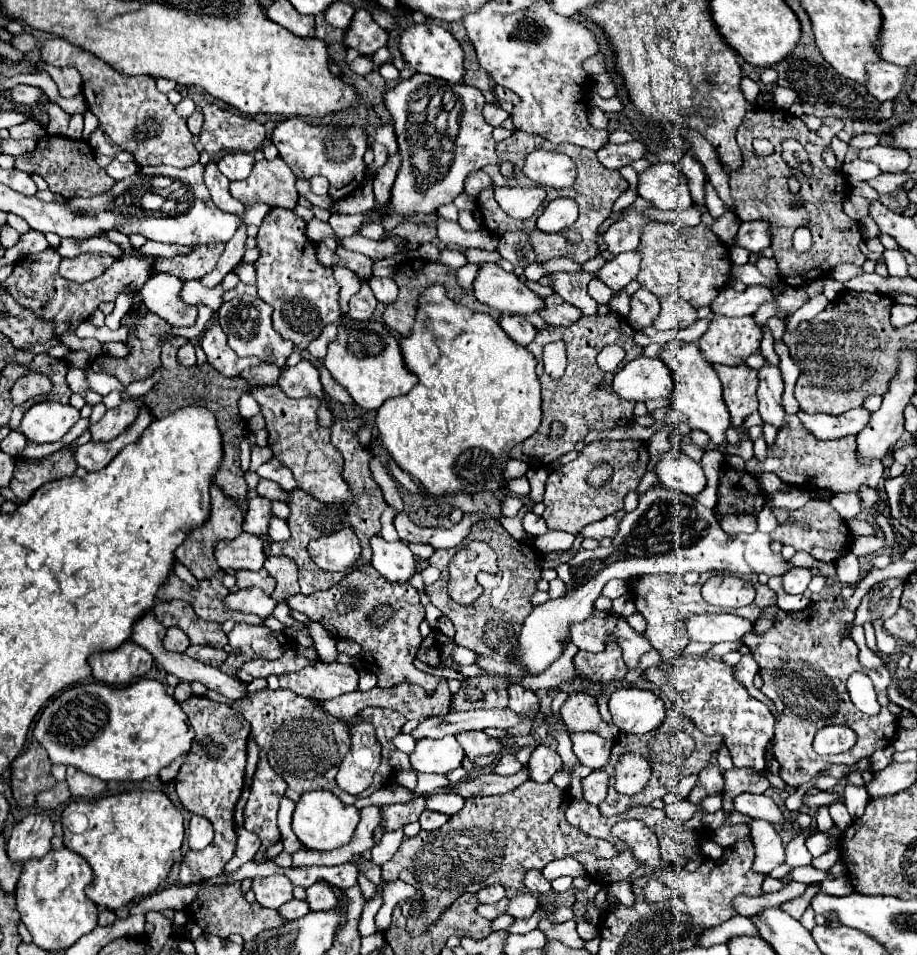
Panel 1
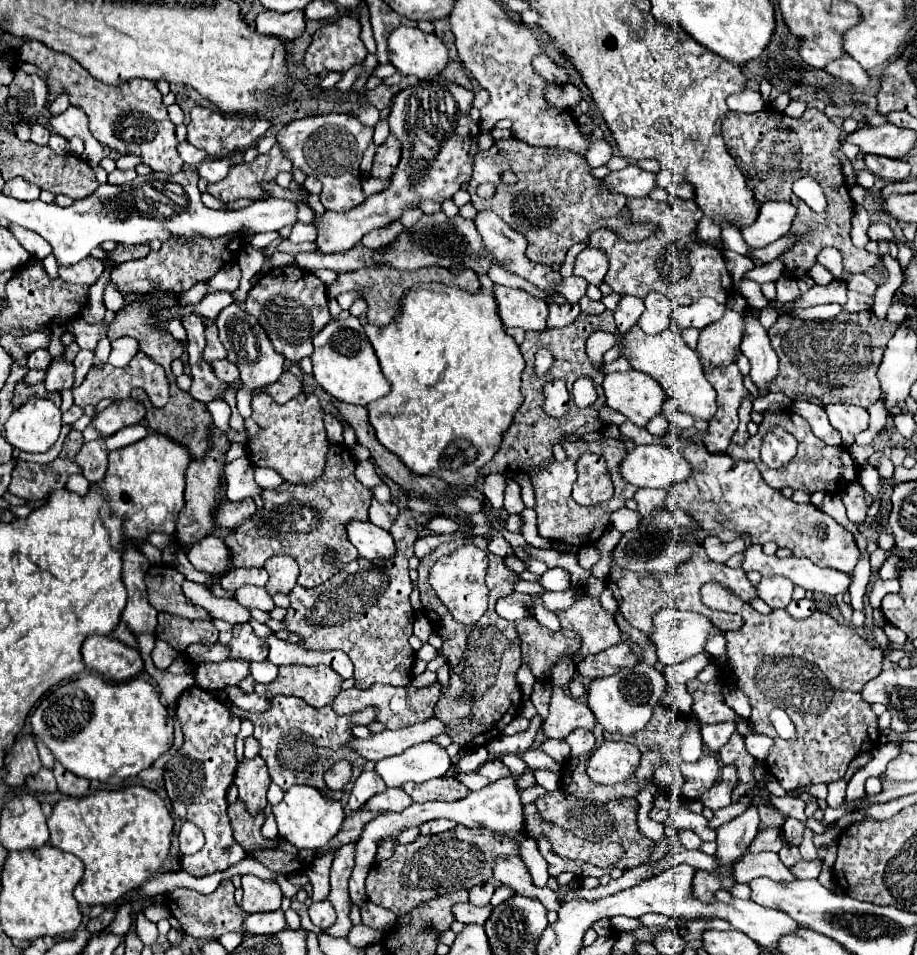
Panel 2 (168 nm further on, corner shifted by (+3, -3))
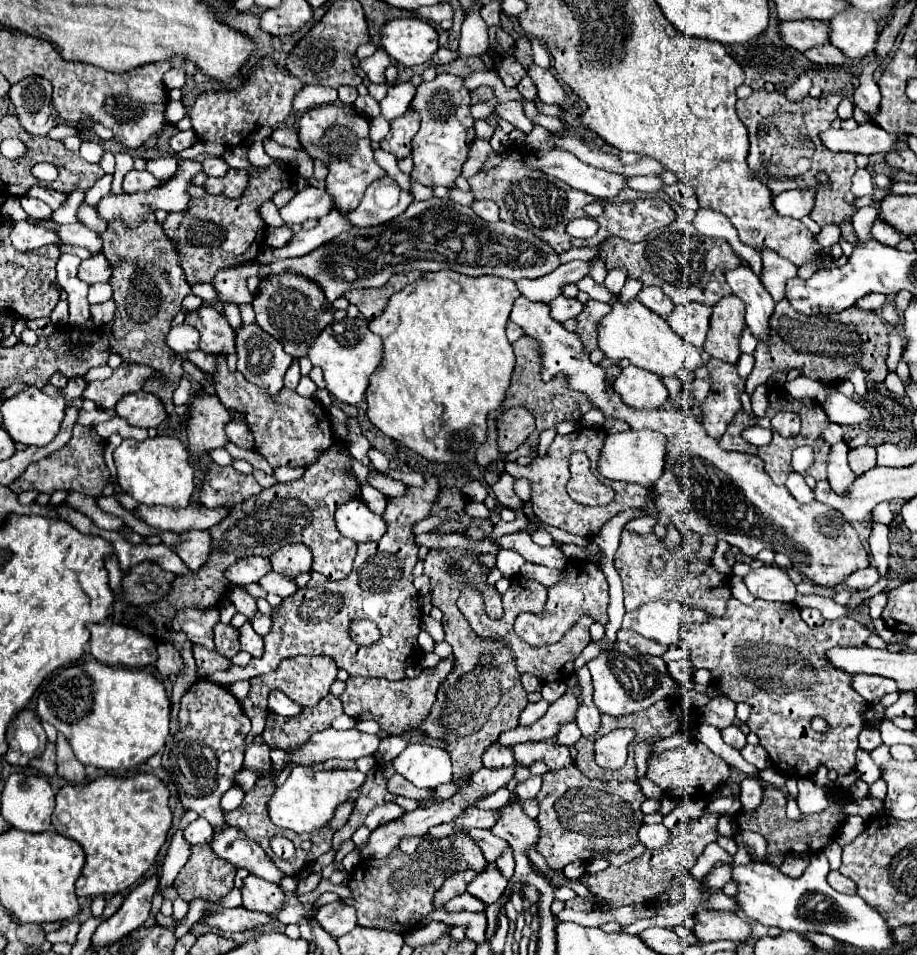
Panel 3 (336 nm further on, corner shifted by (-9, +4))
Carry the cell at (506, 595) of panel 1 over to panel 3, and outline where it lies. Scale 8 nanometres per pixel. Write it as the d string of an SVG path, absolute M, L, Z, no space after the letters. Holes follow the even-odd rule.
M452 548L452 553L450 553L450 549L432 549L428 553L428 557L424 559L424 573L432 581L432 605L438 607L444 613L442 625L444 625L444 631L446 631L446 641L454 649L456 661L454 661L454 669L450 673L450 677L438 689L438 697L436 697L434 709L430 711L430 717L420 725L420 729L426 731L428 737L444 737L448 741L448 753L450 753L452 765L454 765L454 779L458 779L466 771L482 769L484 767L482 755L486 753L486 749L498 739L498 735L502 731L514 729L518 725L518 717L520 717L522 709L528 705L528 693L520 685L520 673L516 669L512 649L508 645L504 645L502 641L498 641L498 639L482 639L480 635L476 635L470 629L470 625L464 619L464 615L456 607L456 599L464 589L464 585L474 585L482 593L483 597L486 597L488 615L492 619L502 619L502 595L496 591L494 585L488 585L487 575L483 572L485 565L477 557L478 554L467 553L460 548ZM450 563L458 563L461 567L459 574L455 575L448 572L447 566Z

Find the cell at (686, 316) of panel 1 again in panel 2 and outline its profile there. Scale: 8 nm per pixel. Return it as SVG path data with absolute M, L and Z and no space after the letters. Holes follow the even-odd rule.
M650 292L644 298L644 306L646 310L642 312L638 326L646 332L646 334L658 334L666 328L670 328L670 314L676 308L674 302L670 302L666 296L658 294L658 292Z

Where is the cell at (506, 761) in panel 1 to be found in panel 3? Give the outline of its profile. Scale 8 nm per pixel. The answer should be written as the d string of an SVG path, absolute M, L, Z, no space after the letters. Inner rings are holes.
M498 743L490 745L490 749L482 755L482 763L484 767L490 769L502 769L502 767L510 767L514 765L514 753L510 747L502 747Z

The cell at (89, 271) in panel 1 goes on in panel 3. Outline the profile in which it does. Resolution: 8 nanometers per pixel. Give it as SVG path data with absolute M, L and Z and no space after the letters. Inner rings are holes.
M102 253L84 259L80 263L80 269L78 269L78 277L82 281L86 281L88 285L92 285L92 283L108 283L110 275L112 275L110 261Z

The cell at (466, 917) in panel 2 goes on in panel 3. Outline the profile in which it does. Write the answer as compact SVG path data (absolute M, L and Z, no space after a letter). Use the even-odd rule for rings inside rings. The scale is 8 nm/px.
M462 893L458 897L454 897L452 901L446 903L446 911L476 911L476 913L484 913L486 905L482 901L478 901L478 897L470 895L470 893Z

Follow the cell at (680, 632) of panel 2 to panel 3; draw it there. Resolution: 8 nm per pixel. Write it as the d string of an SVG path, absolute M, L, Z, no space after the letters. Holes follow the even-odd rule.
M656 601L650 605L642 605L642 609L638 611L626 613L622 627L670 647L680 643L680 631L688 619L690 617L684 611L682 603Z

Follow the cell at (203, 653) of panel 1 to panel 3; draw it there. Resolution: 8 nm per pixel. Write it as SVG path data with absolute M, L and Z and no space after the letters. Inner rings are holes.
M218 623L214 627L214 651L218 651L220 655L226 657L234 657L240 651L240 641L238 641L238 629L234 629L232 625L222 625Z

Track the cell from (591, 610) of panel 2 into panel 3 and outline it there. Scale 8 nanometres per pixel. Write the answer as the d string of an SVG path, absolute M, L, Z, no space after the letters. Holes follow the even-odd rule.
M570 559L566 569L566 577L548 589L548 603L546 611L542 615L518 615L514 629L516 633L530 645L546 647L556 643L564 633L576 625L576 621L582 615L592 617L596 623L606 625L608 623L608 581L600 569L600 565L580 559Z

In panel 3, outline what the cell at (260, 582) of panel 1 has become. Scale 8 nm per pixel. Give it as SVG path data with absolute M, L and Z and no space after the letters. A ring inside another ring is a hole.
M246 557L242 561L236 561L230 569L226 569L226 579L232 585L246 585L246 583L256 583L260 577L272 571L270 559L264 557Z

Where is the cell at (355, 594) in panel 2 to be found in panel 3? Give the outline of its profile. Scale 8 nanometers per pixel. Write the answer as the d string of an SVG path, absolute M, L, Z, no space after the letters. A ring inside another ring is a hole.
M426 475L426 487L408 487L408 495L404 497L394 497L386 505L384 511L384 521L388 523L388 531L382 537L382 541L372 541L372 543L360 543L358 555L354 559L354 569L350 571L348 577L340 581L330 581L322 577L320 573L312 571L312 579L304 589L298 589L294 595L286 597L278 609L274 609L272 615L272 629L264 637L264 655L262 659L252 659L246 667L232 665L228 671L220 673L220 677L208 677L218 685L234 685L240 679L252 679L254 675L270 673L278 667L278 663L284 657L296 657L296 655L330 655L340 669L346 669L354 677L384 677L390 681L400 681L406 677L406 669L416 665L420 659L420 647L418 647L418 633L420 633L420 623L422 623L422 611L418 607L418 591L414 589L414 577L412 569L418 563L418 551L420 545L414 539L412 527L426 519L434 507L434 501L438 497L438 479L434 475ZM354 619L368 619L378 625L380 629L380 641L376 641L370 647L358 645L350 637L350 623Z

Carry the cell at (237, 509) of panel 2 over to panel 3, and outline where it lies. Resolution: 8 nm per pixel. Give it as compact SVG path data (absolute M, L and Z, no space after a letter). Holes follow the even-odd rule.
M210 463L204 477L200 501L210 509L214 507L232 509L234 505L240 505L244 499L254 497L260 491L262 487L254 479L254 475L238 473L232 465L220 467L216 463Z

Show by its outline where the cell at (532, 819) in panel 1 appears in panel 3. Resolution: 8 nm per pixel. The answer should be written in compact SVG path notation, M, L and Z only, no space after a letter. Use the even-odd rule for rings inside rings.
M454 833L440 839L426 839L418 845L418 849L408 855L400 849L386 859L364 859L354 869L354 877L350 879L350 889L354 893L354 909L358 911L358 925L362 927L378 927L400 933L414 927L422 915L432 911L432 897L438 887L452 875L462 869L472 869L482 873L488 867L482 849L474 843L468 833Z

